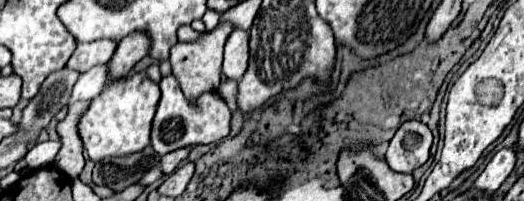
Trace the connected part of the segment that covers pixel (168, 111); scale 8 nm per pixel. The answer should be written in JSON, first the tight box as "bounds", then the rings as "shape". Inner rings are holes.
{"bounds":[152,76,230,156],"shape":[[[166,76],[160,80],[162,98],[158,102],[158,110],[152,122],[152,146],[158,150],[160,156],[184,148],[184,146],[196,146],[196,144],[208,144],[208,142],[220,142],[230,132],[230,110],[226,102],[219,94],[204,94],[202,100],[198,100],[198,108],[190,106],[190,102],[184,98],[180,84],[174,76]]]}

